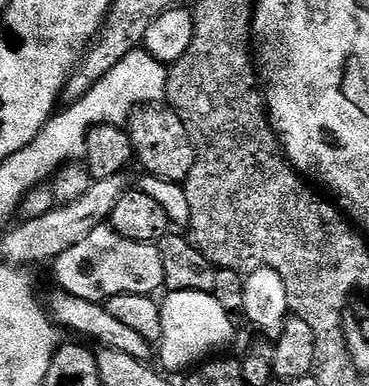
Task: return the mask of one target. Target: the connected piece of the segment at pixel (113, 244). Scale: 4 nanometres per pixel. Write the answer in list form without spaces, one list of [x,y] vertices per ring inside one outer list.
[[[105,223],[94,227],[86,239],[74,243],[70,251],[54,258],[56,283],[70,295],[90,303],[105,304],[114,295],[146,295],[151,297],[164,289],[164,272],[159,244],[138,243],[120,235]]]

